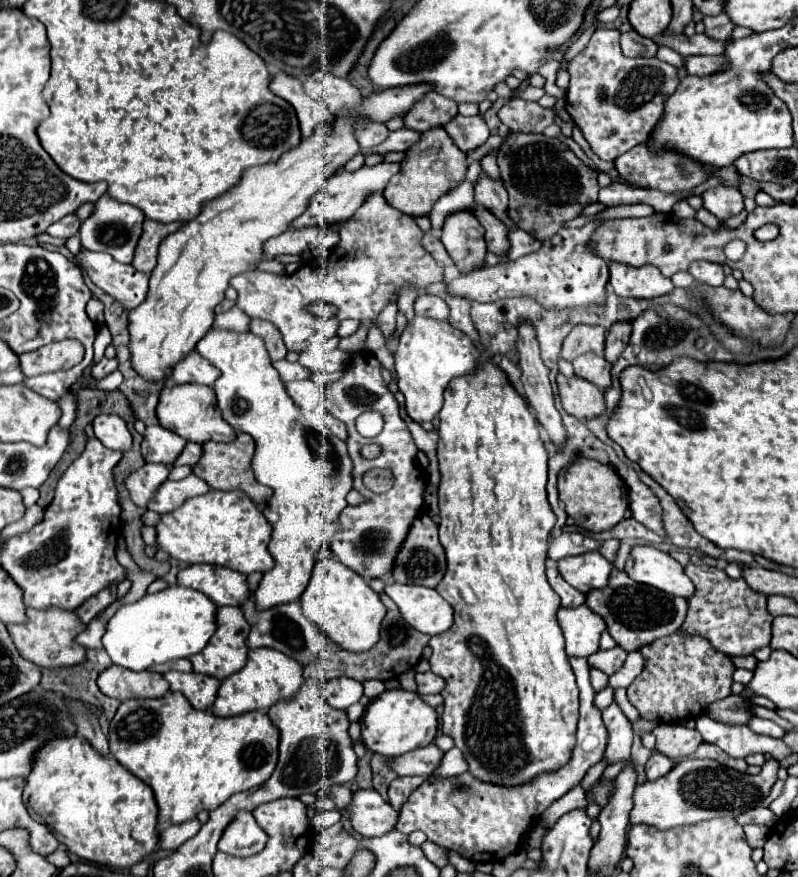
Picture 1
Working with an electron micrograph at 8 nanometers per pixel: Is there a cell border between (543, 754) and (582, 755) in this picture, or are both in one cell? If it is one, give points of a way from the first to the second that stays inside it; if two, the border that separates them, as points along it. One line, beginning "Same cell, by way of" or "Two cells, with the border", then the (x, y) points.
Two cells, with the border (498, 784), (499, 786), (508, 787), (522, 786), (524, 783), (533, 781), (538, 775), (558, 770), (569, 762), (574, 745), (576, 744), (579, 701)

